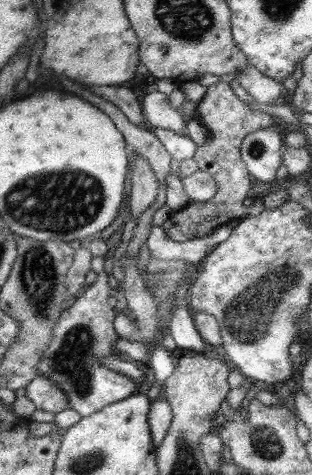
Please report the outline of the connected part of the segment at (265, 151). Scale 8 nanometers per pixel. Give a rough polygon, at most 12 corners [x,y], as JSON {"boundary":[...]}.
{"boundary":[[281,129],[243,138],[240,155],[252,178],[276,184]]}

